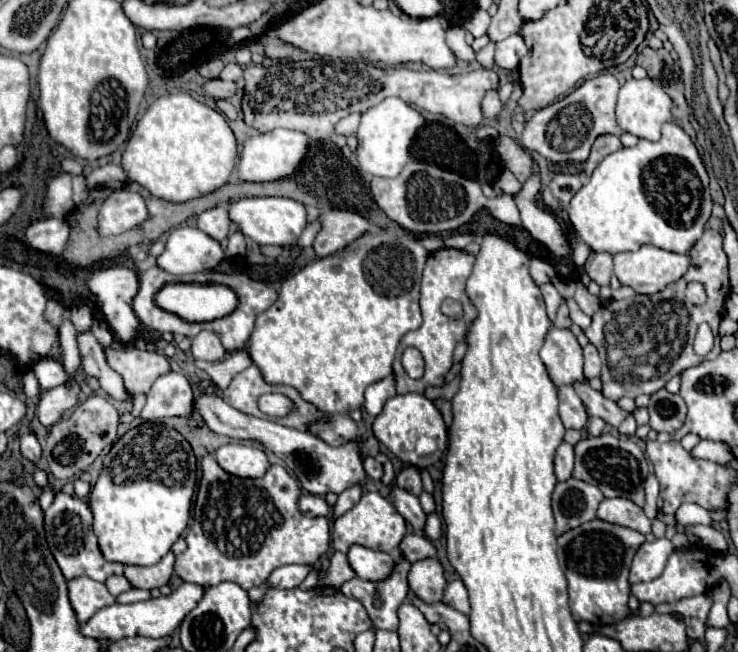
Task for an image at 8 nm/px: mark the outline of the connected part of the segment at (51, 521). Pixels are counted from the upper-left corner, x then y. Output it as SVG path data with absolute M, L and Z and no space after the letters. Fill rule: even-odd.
M53 490L53 492L55 492L55 500L45 510L45 538L47 538L49 550L55 556L63 576L67 580L75 576L89 576L97 582L105 582L109 576L123 574L125 566L107 562L97 546L97 536L93 534L93 528L91 528L93 514L89 510L89 504L63 490Z

